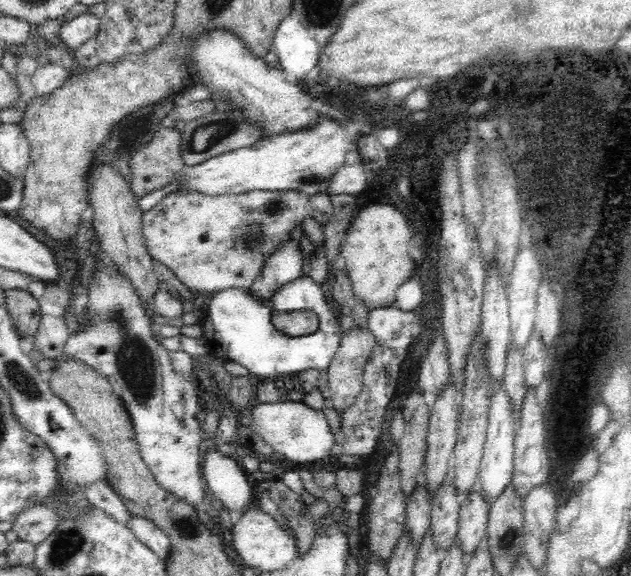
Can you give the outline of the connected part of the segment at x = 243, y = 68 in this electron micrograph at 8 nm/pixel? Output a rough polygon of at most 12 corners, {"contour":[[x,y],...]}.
{"contour":[[216,31],[197,40],[200,81],[264,138],[304,129],[313,98],[279,65]]}

